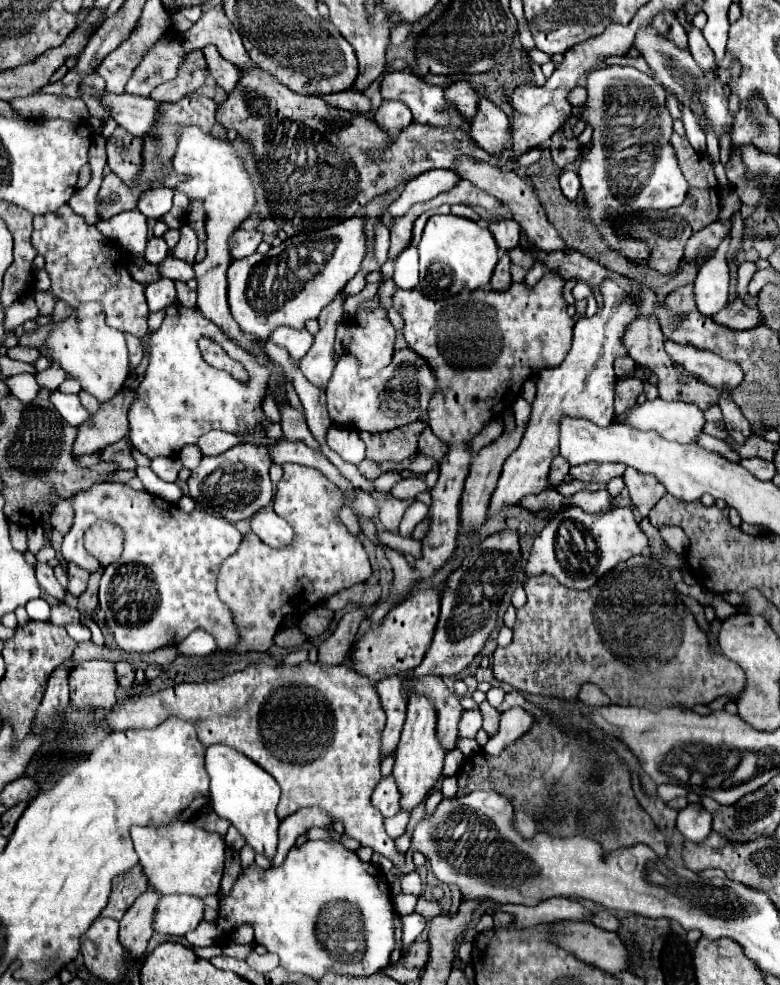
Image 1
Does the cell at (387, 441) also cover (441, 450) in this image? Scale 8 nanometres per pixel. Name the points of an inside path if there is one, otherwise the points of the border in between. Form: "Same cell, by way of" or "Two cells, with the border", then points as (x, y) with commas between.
Two cells, with the border (419, 451), (418, 440), (420, 434), (428, 426)

